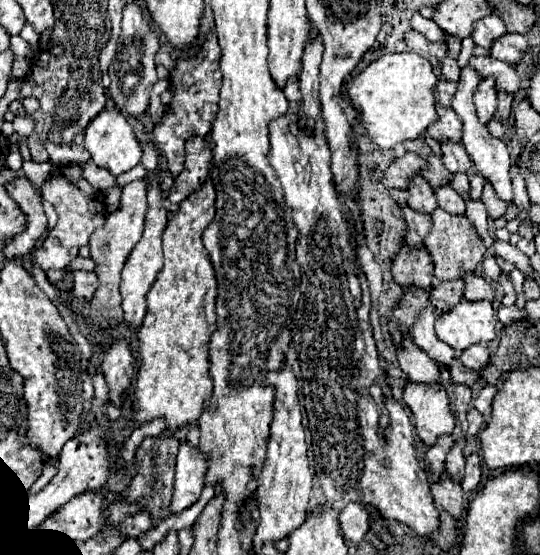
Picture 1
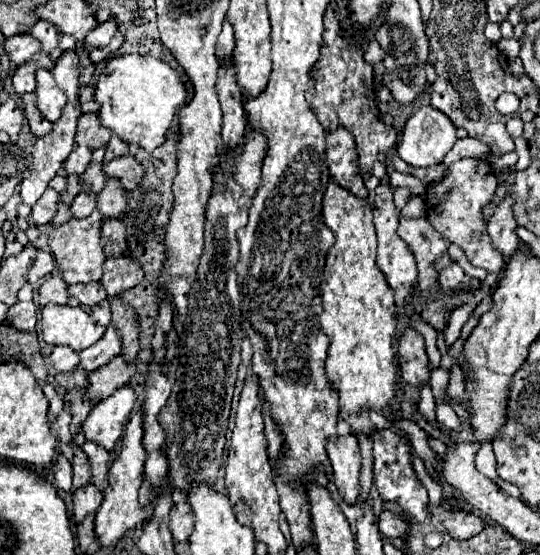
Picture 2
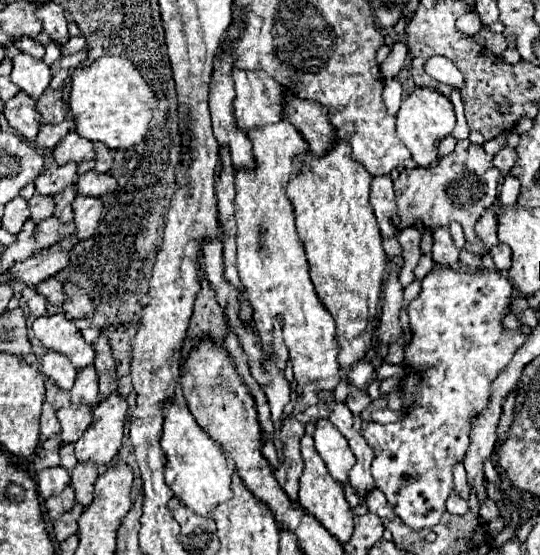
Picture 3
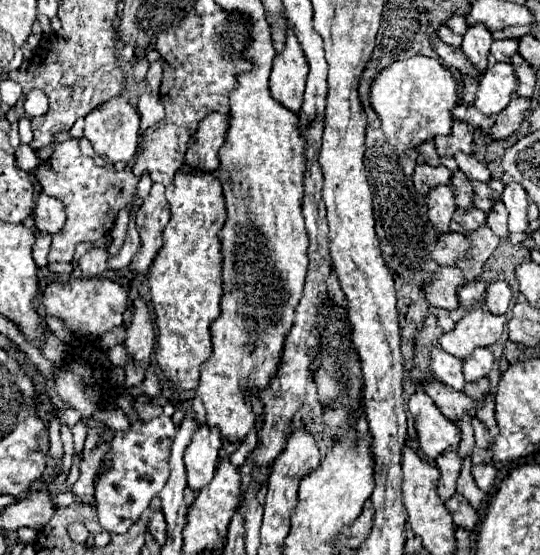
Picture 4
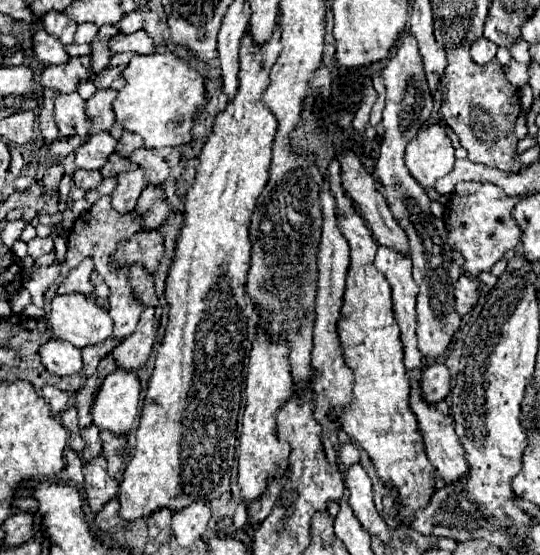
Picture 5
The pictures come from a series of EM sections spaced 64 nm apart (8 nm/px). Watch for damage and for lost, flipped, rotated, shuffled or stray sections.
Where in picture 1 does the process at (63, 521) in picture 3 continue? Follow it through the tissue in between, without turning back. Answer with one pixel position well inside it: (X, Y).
(448, 494)

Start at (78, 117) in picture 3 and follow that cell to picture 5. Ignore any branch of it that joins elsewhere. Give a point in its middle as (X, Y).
(160, 93)

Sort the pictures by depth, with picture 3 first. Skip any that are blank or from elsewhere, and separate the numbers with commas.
3, 4, 2, 1, 5

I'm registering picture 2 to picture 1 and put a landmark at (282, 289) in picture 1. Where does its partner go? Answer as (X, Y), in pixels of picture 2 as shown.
(257, 289)

